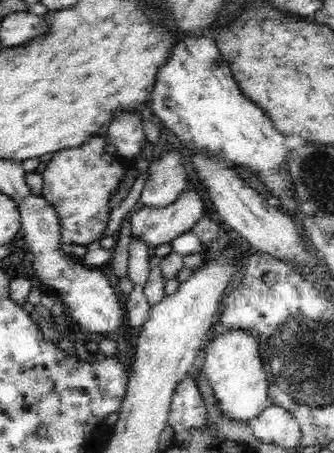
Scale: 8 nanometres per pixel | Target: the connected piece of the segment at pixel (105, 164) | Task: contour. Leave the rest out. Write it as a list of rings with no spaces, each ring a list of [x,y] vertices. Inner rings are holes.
[[[93,136],[79,148],[67,148],[54,153],[43,171],[42,197],[55,209],[59,217],[61,242],[65,245],[81,244],[87,246],[97,240],[107,228],[109,196],[121,184],[125,176],[123,164],[127,159],[113,158],[105,154],[105,138]]]

